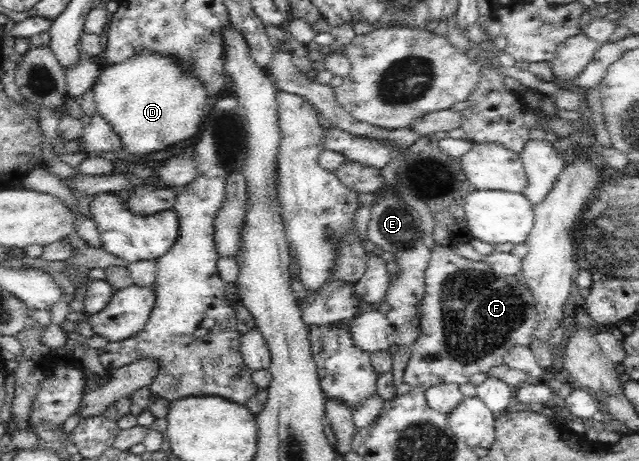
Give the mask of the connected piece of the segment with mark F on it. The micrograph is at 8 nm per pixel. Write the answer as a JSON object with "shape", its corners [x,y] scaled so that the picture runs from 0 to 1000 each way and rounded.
{"shape":[[[682,531],[676,538],[673,566],[667,570],[664,603],[667,603],[667,623],[664,627],[664,640],[660,640],[660,653],[657,653],[657,662],[654,662],[654,677],[657,677],[657,727],[654,727],[654,735],[642,751],[643,772],[640,774],[638,792],[631,816],[632,831],[638,831],[645,842],[660,837],[667,846],[685,833],[710,833],[720,837],[725,831],[732,831],[736,818],[746,809],[761,811],[770,796],[787,792],[787,774],[795,766],[800,753],[823,751],[828,755],[831,727],[840,707],[840,683],[834,640],[817,612],[812,597],[778,599],[773,592],[773,584],[761,573],[761,568],[725,560],[723,553],[712,551],[704,531]]]}

